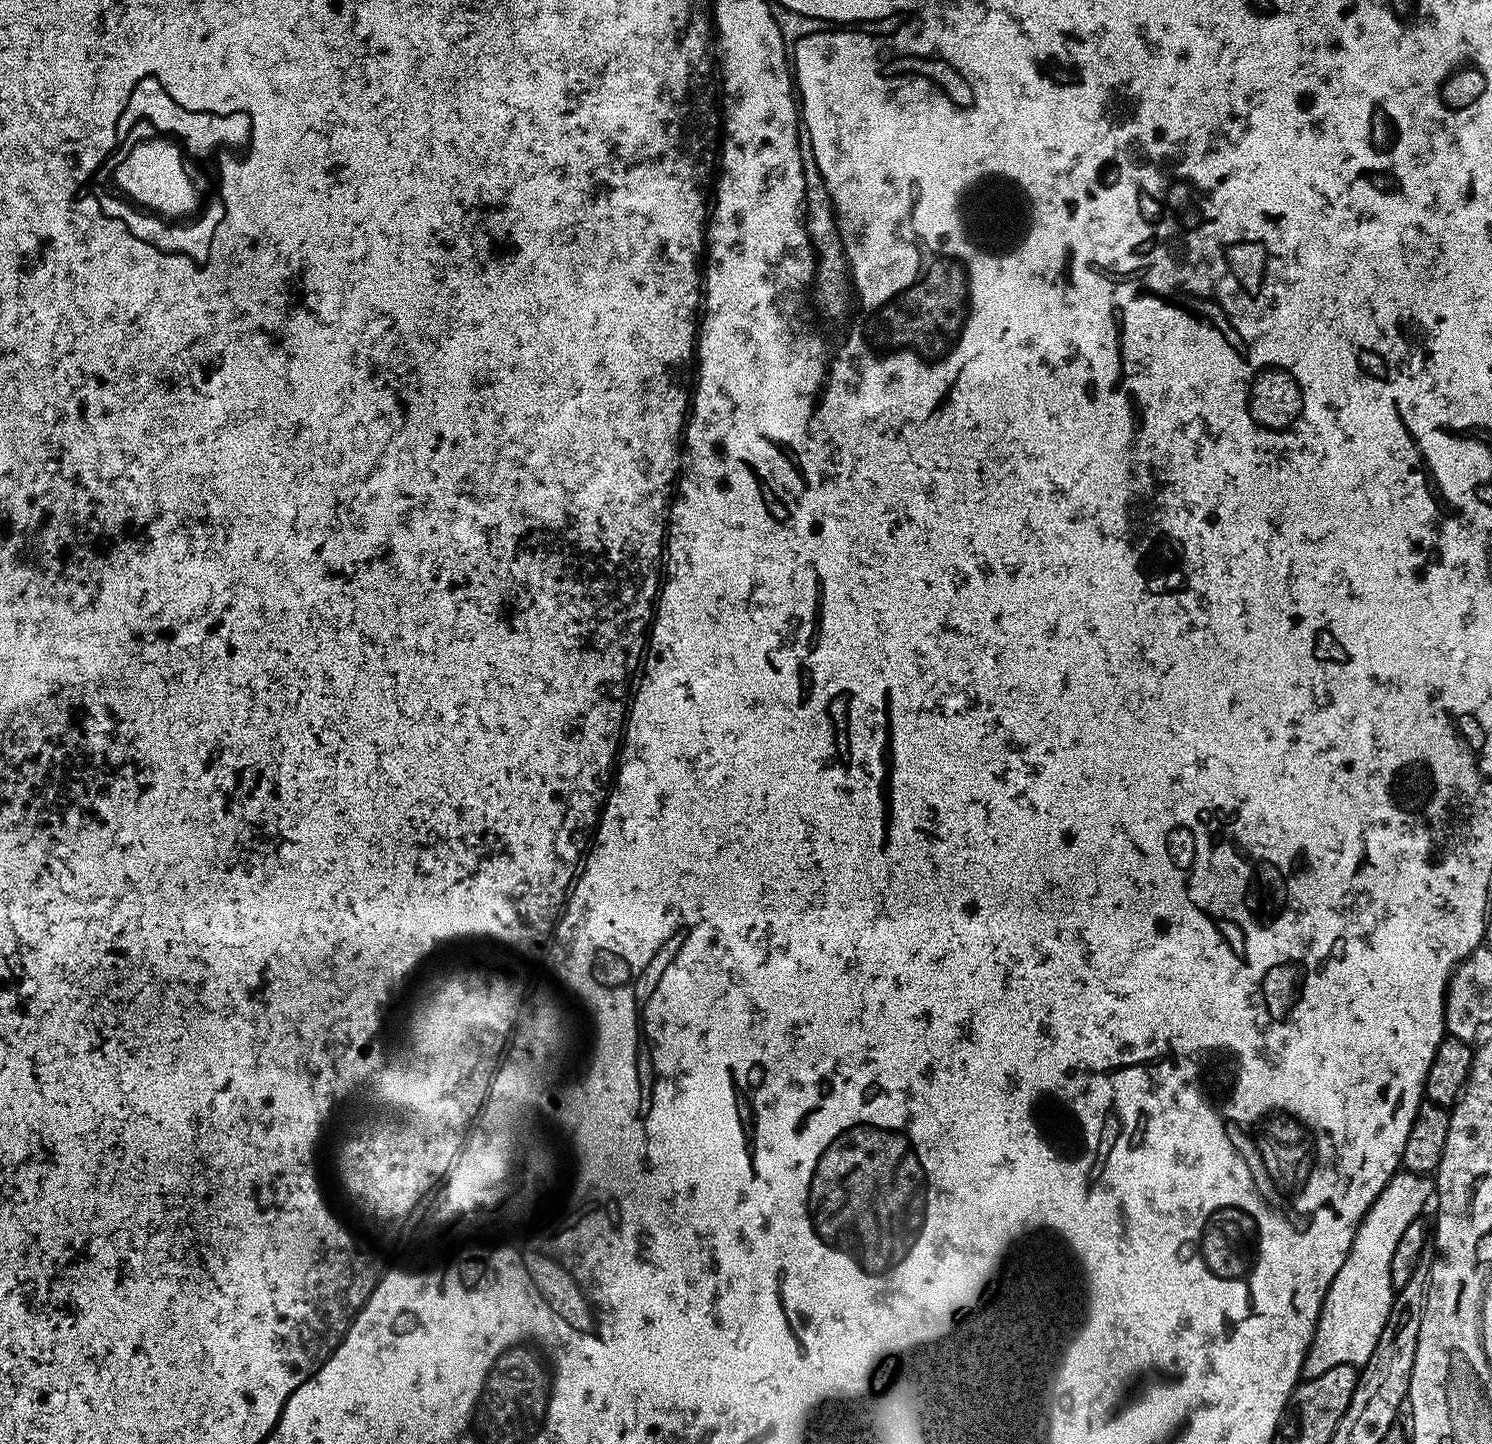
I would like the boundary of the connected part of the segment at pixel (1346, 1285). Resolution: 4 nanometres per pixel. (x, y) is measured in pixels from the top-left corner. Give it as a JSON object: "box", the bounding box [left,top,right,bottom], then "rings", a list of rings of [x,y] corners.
{"box":[1300,1170,1433,1379],"rings":[[[1400,1170],[1390,1178],[1390,1182],[1386,1182],[1382,1194],[1378,1194],[1364,1215],[1364,1221],[1356,1228],[1350,1254],[1346,1254],[1346,1262],[1342,1262],[1342,1270],[1338,1270],[1338,1274],[1334,1274],[1334,1282],[1330,1282],[1330,1290],[1316,1323],[1316,1333],[1302,1362],[1300,1374],[1303,1379],[1318,1378],[1318,1374],[1326,1374],[1326,1370],[1343,1364],[1363,1366],[1370,1354],[1374,1354],[1378,1334],[1382,1334],[1382,1326],[1386,1326],[1386,1318],[1390,1318],[1394,1295],[1390,1262],[1393,1261],[1394,1250],[1406,1226],[1421,1219],[1420,1211],[1430,1204],[1433,1196],[1433,1181],[1417,1172]]]}

